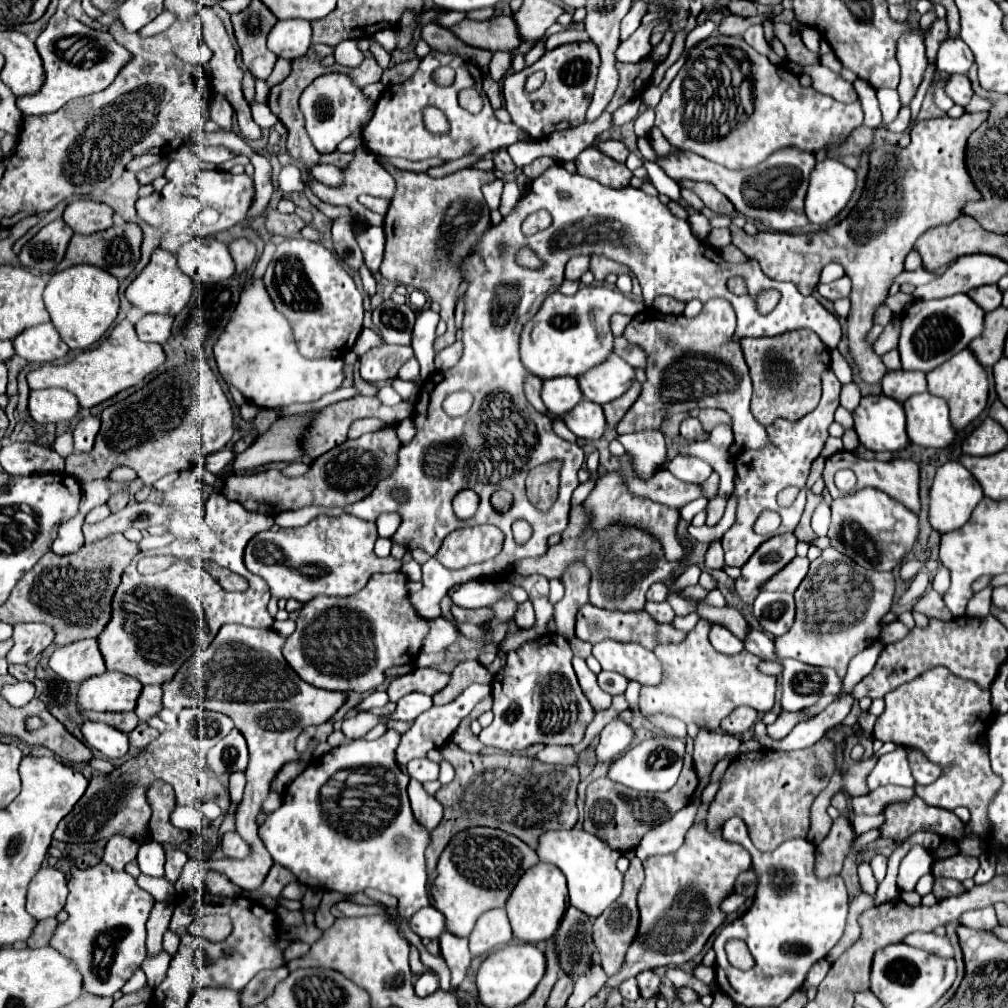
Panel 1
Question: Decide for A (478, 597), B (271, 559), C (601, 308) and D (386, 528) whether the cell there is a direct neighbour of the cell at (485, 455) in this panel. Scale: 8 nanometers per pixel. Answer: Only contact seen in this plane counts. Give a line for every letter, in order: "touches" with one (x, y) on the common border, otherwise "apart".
A: touches (464, 582)
B: touches (330, 515)
C: touches (522, 327)
D: touches (391, 512)

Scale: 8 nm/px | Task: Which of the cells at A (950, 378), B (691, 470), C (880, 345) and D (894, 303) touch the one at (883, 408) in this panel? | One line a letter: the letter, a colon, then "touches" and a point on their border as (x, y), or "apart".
A: apart
B: apart
C: apart
D: apart

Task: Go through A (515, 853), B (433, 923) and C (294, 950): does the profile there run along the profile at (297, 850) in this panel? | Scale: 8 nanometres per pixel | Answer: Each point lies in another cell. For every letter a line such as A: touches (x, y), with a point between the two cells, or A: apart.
A: touches (429, 890)
B: touches (418, 910)
C: apart

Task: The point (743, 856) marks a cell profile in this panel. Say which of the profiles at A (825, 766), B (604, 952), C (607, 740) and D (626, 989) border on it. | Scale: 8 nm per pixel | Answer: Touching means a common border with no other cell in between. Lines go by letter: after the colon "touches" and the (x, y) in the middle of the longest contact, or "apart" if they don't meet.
A: touches (708, 830)
B: touches (638, 920)
C: apart
D: touches (624, 980)

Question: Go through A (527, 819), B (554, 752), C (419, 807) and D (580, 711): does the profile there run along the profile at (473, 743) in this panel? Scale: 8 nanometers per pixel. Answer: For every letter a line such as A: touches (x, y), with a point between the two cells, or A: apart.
A: touches (464, 750)
B: apart
C: apart
D: touches (481, 742)

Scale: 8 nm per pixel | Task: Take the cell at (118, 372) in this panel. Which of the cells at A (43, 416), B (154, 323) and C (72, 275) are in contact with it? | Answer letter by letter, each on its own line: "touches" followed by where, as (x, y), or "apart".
A: touches (64, 389)
B: touches (133, 327)
C: touches (85, 349)

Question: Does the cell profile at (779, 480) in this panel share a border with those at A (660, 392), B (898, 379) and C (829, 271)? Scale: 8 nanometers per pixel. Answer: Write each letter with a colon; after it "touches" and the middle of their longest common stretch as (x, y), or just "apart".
A: touches (763, 445)
B: apart
C: apart

